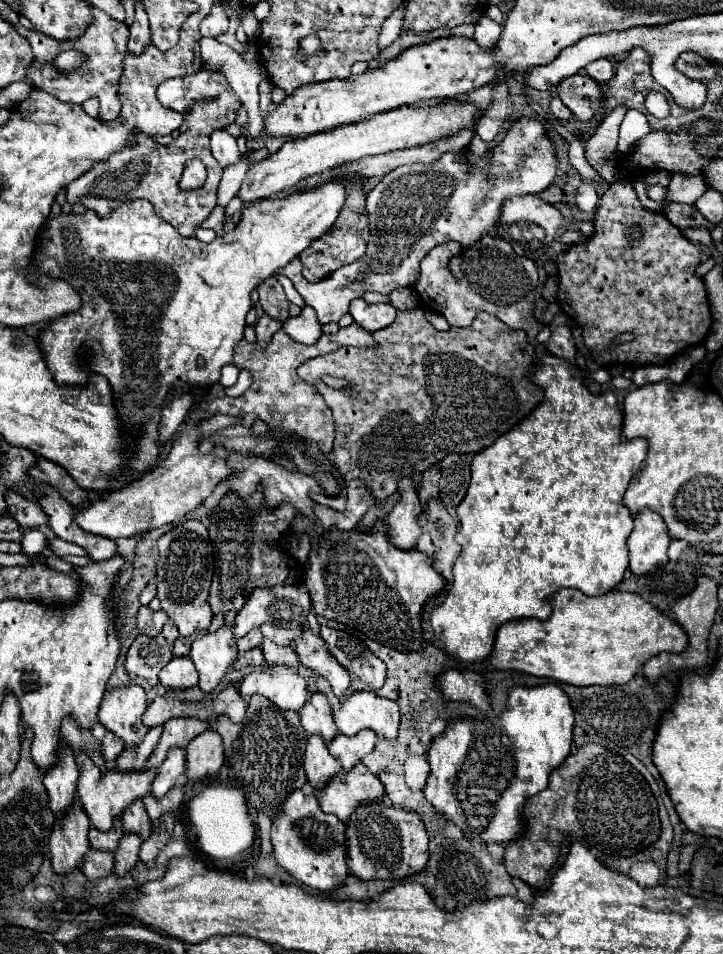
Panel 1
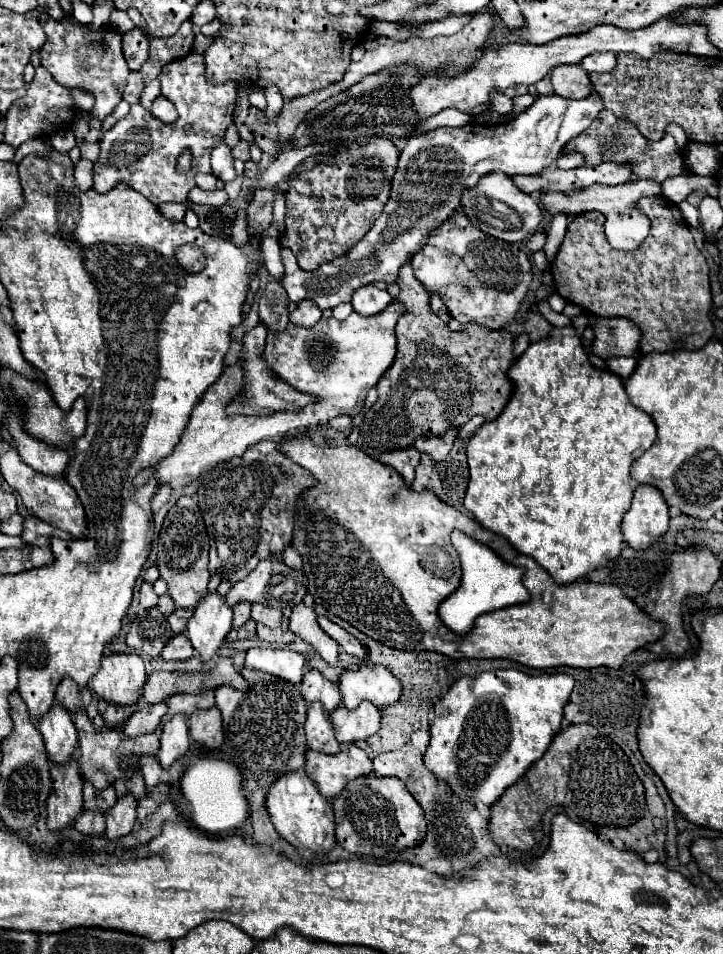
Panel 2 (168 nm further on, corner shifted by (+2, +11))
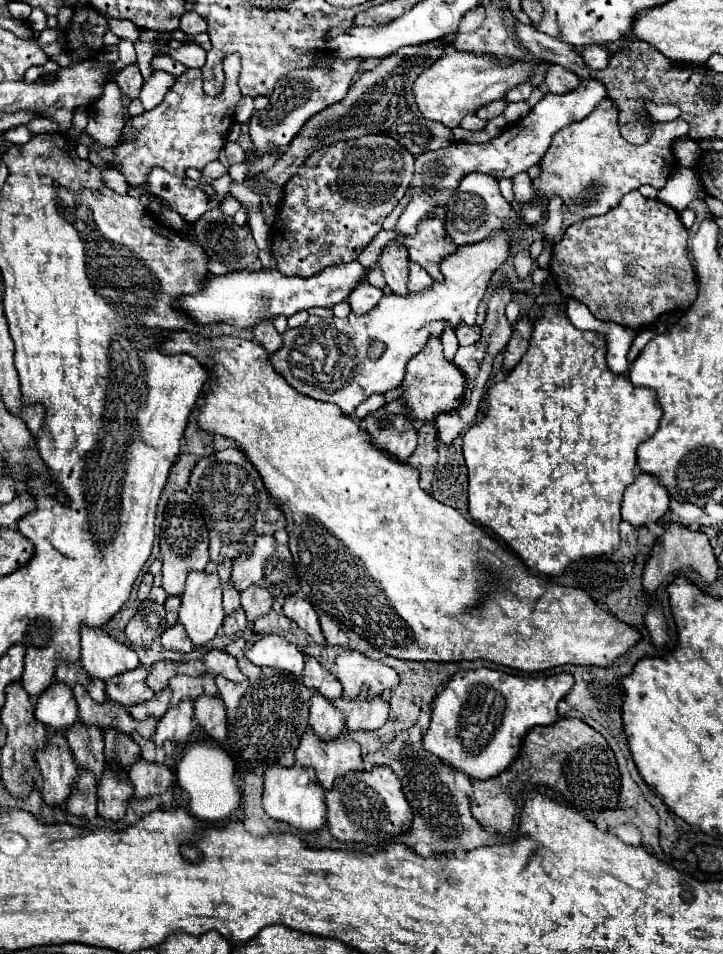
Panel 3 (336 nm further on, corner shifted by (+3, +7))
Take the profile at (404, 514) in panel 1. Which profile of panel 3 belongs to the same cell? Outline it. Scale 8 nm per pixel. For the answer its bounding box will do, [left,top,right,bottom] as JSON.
[362,409,416,463]

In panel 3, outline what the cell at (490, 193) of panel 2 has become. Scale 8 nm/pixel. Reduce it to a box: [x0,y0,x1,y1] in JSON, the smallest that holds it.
[446,173,512,245]

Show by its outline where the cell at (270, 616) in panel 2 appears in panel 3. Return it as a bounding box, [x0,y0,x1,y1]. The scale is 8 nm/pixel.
[240,587,272,621]

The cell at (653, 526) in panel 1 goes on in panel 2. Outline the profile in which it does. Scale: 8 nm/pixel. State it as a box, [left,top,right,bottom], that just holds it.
[623,485,669,549]

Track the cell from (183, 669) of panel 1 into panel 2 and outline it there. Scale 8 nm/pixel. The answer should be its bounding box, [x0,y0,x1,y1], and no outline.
[161,633,195,659]

